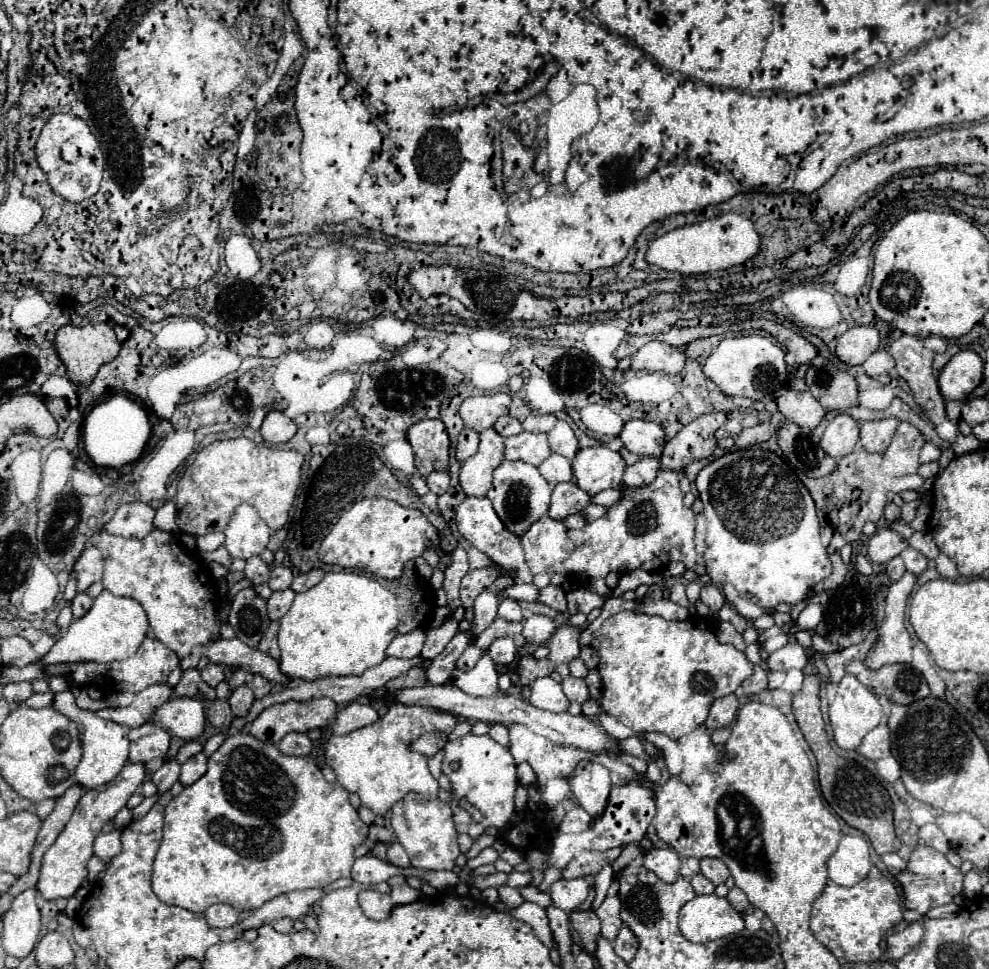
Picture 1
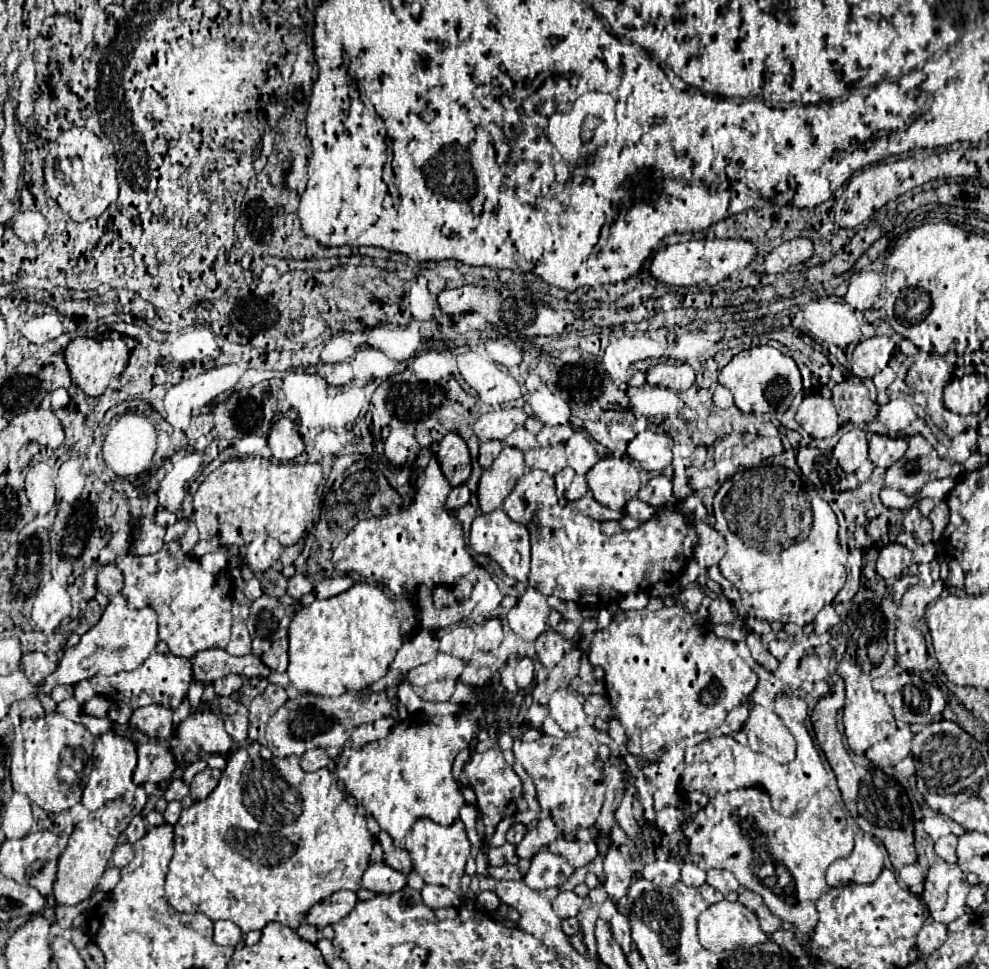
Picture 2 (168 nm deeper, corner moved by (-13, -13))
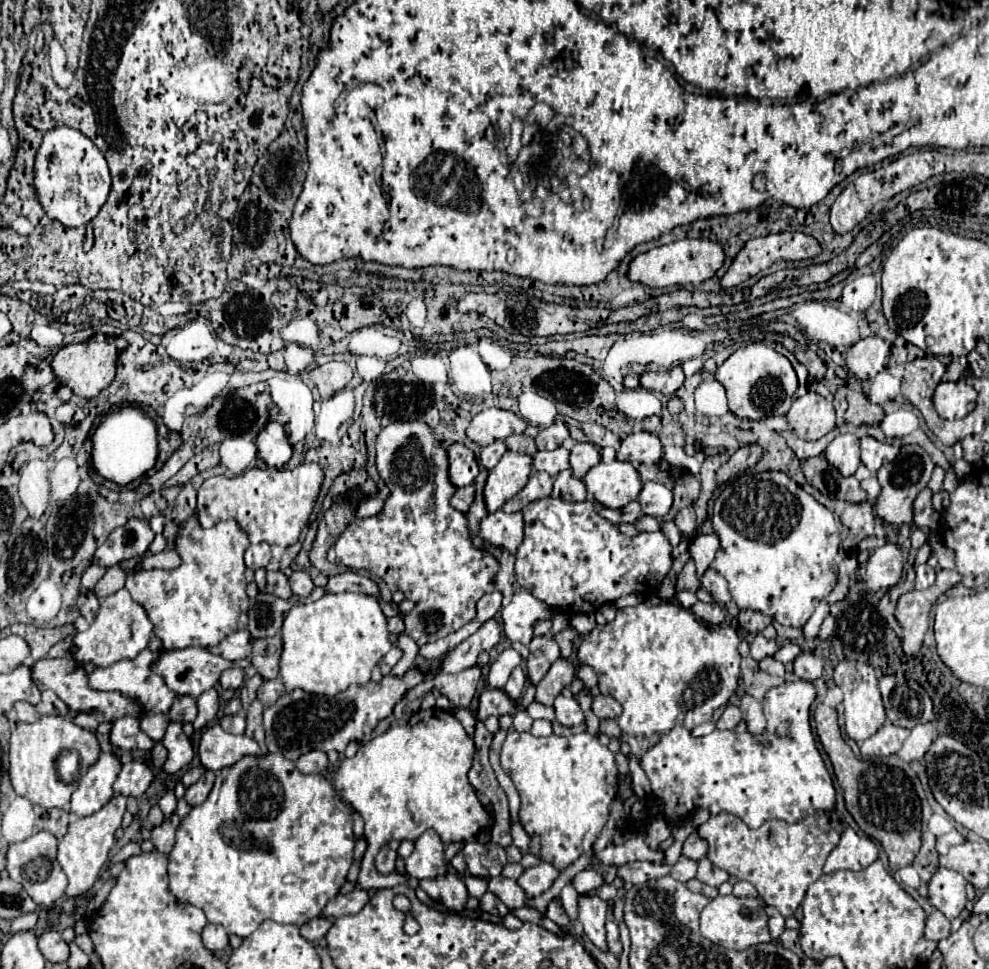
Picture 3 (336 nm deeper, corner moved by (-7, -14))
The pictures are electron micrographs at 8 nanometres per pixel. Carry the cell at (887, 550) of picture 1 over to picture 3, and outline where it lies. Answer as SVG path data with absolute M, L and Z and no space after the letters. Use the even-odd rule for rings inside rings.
M886 543L871 553L865 571L865 583L871 591L889 589L899 583L903 575L905 557L901 549L893 543Z

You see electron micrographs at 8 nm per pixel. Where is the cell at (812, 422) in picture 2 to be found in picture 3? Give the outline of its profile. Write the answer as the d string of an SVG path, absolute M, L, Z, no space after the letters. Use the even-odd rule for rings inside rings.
M815 391L797 397L785 417L789 421L789 427L803 441L817 441L819 437L835 429L833 403L829 403L823 395Z

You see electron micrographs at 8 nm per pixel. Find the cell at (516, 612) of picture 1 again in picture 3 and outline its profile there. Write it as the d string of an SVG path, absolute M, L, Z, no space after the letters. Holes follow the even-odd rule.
M527 591L515 593L511 603L501 609L505 635L511 641L519 641L523 645L529 645L535 623L539 619L551 619L551 615L553 615L551 607L547 607L543 601L535 599Z

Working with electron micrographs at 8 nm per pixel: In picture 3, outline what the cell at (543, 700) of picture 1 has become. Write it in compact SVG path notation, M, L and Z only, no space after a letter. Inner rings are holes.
M557 695L557 699L555 699L555 715L557 715L557 721L563 727L581 729L583 723L585 723L579 703L575 699L565 697L565 695Z

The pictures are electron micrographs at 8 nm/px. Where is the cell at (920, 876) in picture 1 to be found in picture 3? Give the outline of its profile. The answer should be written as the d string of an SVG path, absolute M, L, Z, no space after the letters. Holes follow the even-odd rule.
M939 867L929 881L929 901L933 907L945 913L947 919L955 919L965 909L967 881L953 869Z

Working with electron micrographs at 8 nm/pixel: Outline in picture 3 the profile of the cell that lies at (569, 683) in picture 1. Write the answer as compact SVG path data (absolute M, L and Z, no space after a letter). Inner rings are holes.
M599 695L593 699L593 713L599 719L617 719L623 713L623 707L609 695Z

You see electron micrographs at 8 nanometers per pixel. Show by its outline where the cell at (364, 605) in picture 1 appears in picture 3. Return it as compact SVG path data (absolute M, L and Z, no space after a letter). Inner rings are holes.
M327 593L319 601L295 605L287 613L282 625L281 681L291 693L293 689L303 689L315 695L337 695L347 691L349 685L363 685L371 679L371 669L385 657L391 649L387 617L383 615L379 603L371 595L359 593Z

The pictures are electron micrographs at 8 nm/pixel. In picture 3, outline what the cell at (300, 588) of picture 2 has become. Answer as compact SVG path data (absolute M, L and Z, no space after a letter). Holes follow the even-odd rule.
M293 571L293 575L289 577L289 585L291 585L293 593L299 597L307 597L315 589L311 575L307 571Z

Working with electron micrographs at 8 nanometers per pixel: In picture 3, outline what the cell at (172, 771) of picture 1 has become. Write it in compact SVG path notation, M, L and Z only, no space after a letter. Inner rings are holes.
M169 791L161 801L159 801L159 807L161 811L165 813L165 819L169 819L173 813L175 813L175 807L177 807L177 799L173 795L173 791Z

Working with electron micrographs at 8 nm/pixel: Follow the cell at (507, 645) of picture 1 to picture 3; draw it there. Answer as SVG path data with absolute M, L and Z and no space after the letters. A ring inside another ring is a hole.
M515 667L515 669L511 671L511 675L509 675L507 685L505 685L505 693L509 695L509 699L511 699L515 705L519 703L523 691L525 691L525 685L527 685L527 677L525 677L523 669L521 669L521 667Z

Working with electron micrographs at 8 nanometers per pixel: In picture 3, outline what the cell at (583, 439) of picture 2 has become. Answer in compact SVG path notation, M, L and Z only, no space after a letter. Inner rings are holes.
M575 443L571 449L571 469L577 479L583 479L591 467L601 461L599 451L593 443Z

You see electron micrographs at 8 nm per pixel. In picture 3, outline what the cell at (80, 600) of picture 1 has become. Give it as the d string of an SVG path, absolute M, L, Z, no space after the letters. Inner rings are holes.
M85 591L85 593L81 593L79 599L77 599L77 607L79 607L81 615L83 615L89 623L95 621L95 615L97 615L97 611L99 611L99 605L101 605L101 601L99 601L99 597L97 597L93 591Z

